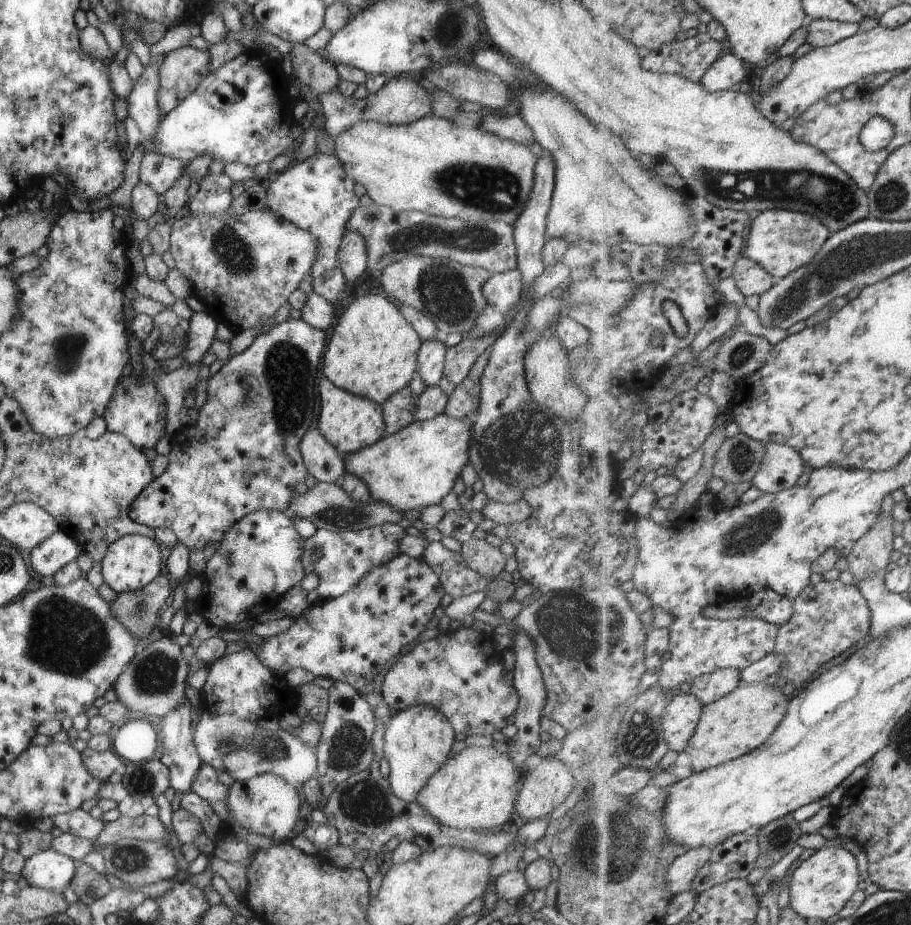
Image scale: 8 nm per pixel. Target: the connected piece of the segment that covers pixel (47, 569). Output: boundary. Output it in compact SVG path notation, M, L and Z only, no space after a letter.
M57 530L30 550L29 564L39 576L52 575L81 551L80 544L72 536Z

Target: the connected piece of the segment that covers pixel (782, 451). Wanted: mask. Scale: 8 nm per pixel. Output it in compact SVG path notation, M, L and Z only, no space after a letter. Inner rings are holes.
M775 440L766 446L766 455L761 463L760 471L753 477L752 483L754 486L761 490L763 493L783 492L784 490L793 488L805 480L805 465L800 452L792 446L786 445L783 440Z

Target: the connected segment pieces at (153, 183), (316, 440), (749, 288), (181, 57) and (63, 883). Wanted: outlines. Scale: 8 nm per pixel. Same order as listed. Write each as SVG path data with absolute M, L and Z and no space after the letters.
M147 151L140 162L139 182L149 185L156 194L164 194L183 171L182 160Z
M317 428L307 429L298 447L306 471L317 483L334 483L345 473L343 458Z
M747 256L739 258L736 262L732 277L735 286L744 296L759 297L771 290L779 280L771 276L764 266L757 264Z
M186 45L169 51L158 67L157 106L161 117L173 110L184 98L191 94L203 78L208 75L208 49L206 51L194 49Z
M49 848L25 858L19 873L31 886L61 893L69 888L76 865Z

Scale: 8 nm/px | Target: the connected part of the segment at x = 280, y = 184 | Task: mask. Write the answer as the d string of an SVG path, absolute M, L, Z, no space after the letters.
M313 153L291 168L279 173L266 190L266 207L295 227L307 231L318 245L310 271L312 292L322 296L331 304L341 298L346 278L337 264L336 252L344 233L345 223L352 210L359 204L353 193L355 181L345 174L343 165L337 157Z

